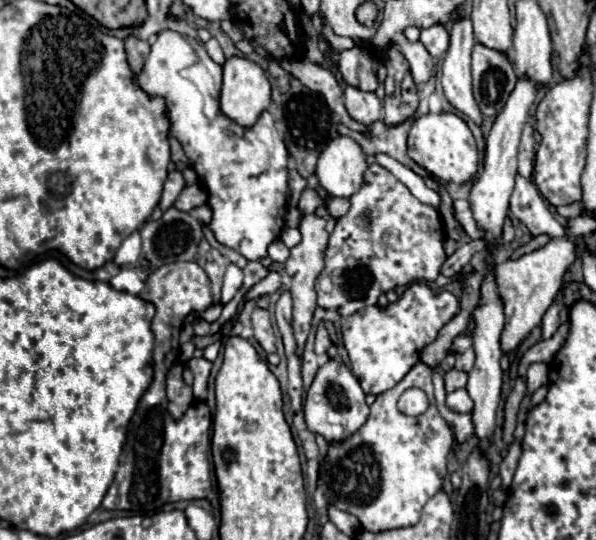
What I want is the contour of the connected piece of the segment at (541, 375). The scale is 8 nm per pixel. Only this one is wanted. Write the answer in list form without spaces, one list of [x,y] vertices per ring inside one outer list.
[[[531,364],[527,370],[527,392],[533,394],[539,386],[543,386],[543,382],[547,382],[547,374],[549,374],[547,364]]]

